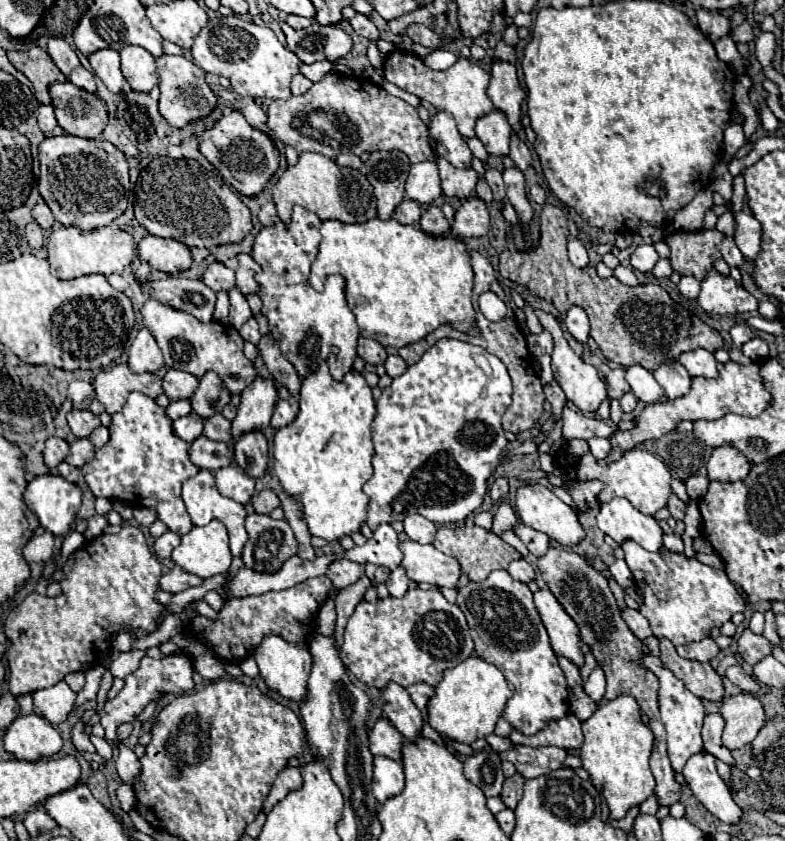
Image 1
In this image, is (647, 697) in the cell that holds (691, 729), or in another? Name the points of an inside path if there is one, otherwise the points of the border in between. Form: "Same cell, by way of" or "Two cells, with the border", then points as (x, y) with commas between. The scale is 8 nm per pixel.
Two cells, with the border (647, 670), (649, 670), (650, 673), (653, 673), (654, 677), (658, 678), (658, 707), (660, 710), (661, 720), (663, 721), (666, 730), (667, 746)

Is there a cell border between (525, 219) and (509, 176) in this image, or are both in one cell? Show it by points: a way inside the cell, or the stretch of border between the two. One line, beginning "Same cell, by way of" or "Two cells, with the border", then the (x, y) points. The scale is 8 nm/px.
Same cell, by way of (525, 206), (520, 186)

